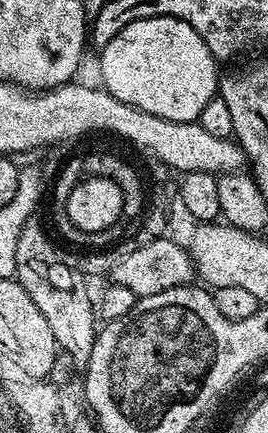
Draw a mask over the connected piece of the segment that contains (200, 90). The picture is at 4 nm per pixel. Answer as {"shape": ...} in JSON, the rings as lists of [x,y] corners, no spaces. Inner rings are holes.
{"shape":[[[173,16],[130,22],[126,30],[110,38],[99,55],[102,84],[110,95],[170,122],[199,121],[206,102],[218,92],[216,57],[194,26]]]}

